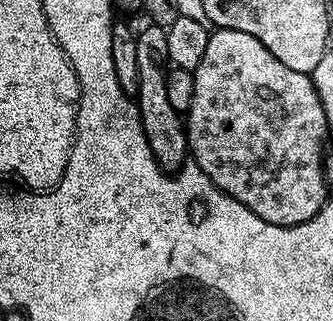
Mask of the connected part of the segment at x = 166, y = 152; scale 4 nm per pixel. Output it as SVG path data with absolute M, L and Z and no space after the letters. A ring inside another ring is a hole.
M145 25L144 31L136 34L136 43L138 44L138 92L134 95L136 107L140 110L140 119L146 140L150 144L150 152L156 158L156 163L163 170L175 172L184 165L189 157L188 131L186 129L185 119L170 104L170 99L166 96L166 51L164 48L165 27Z

